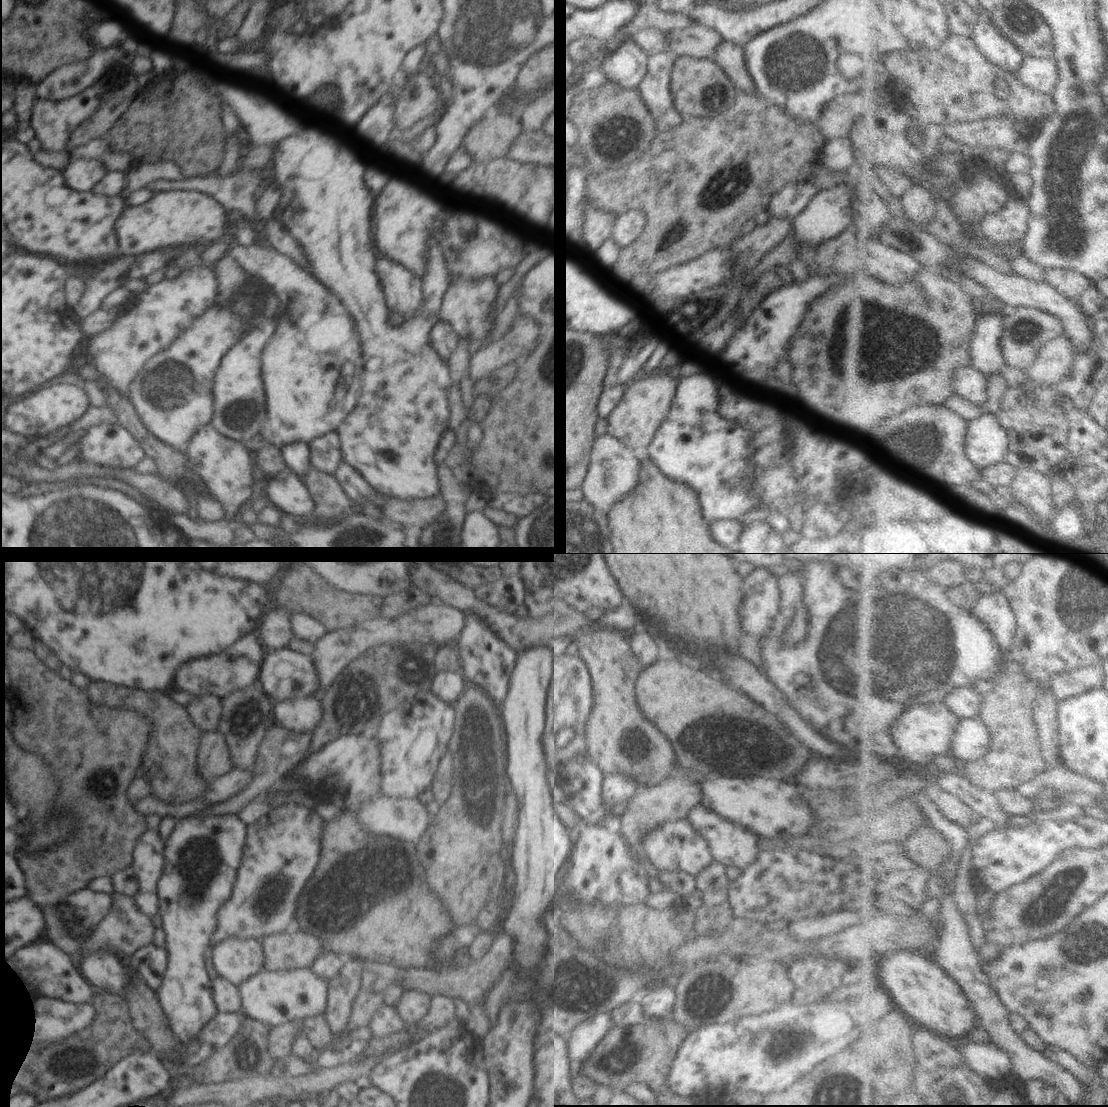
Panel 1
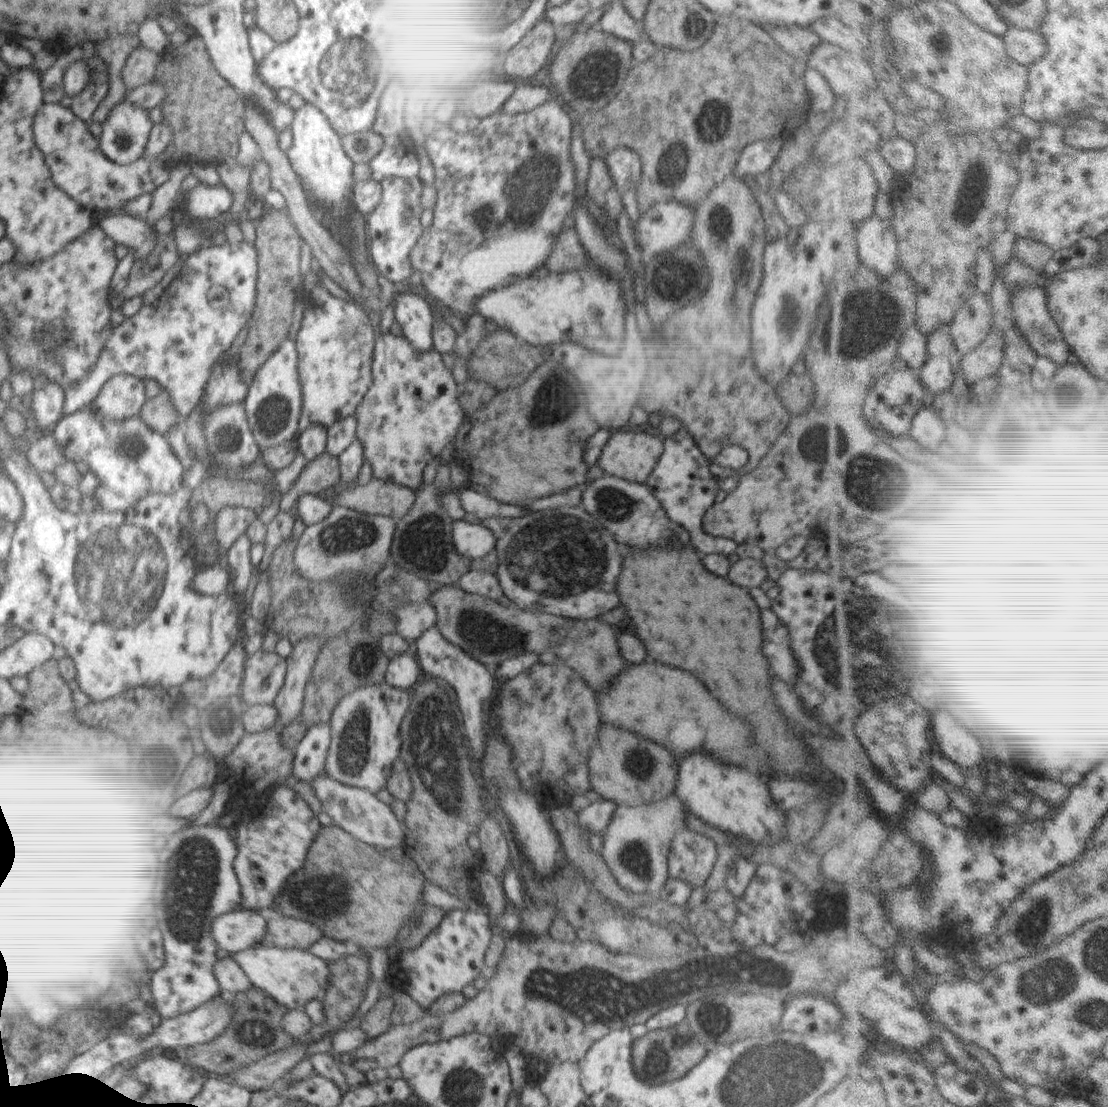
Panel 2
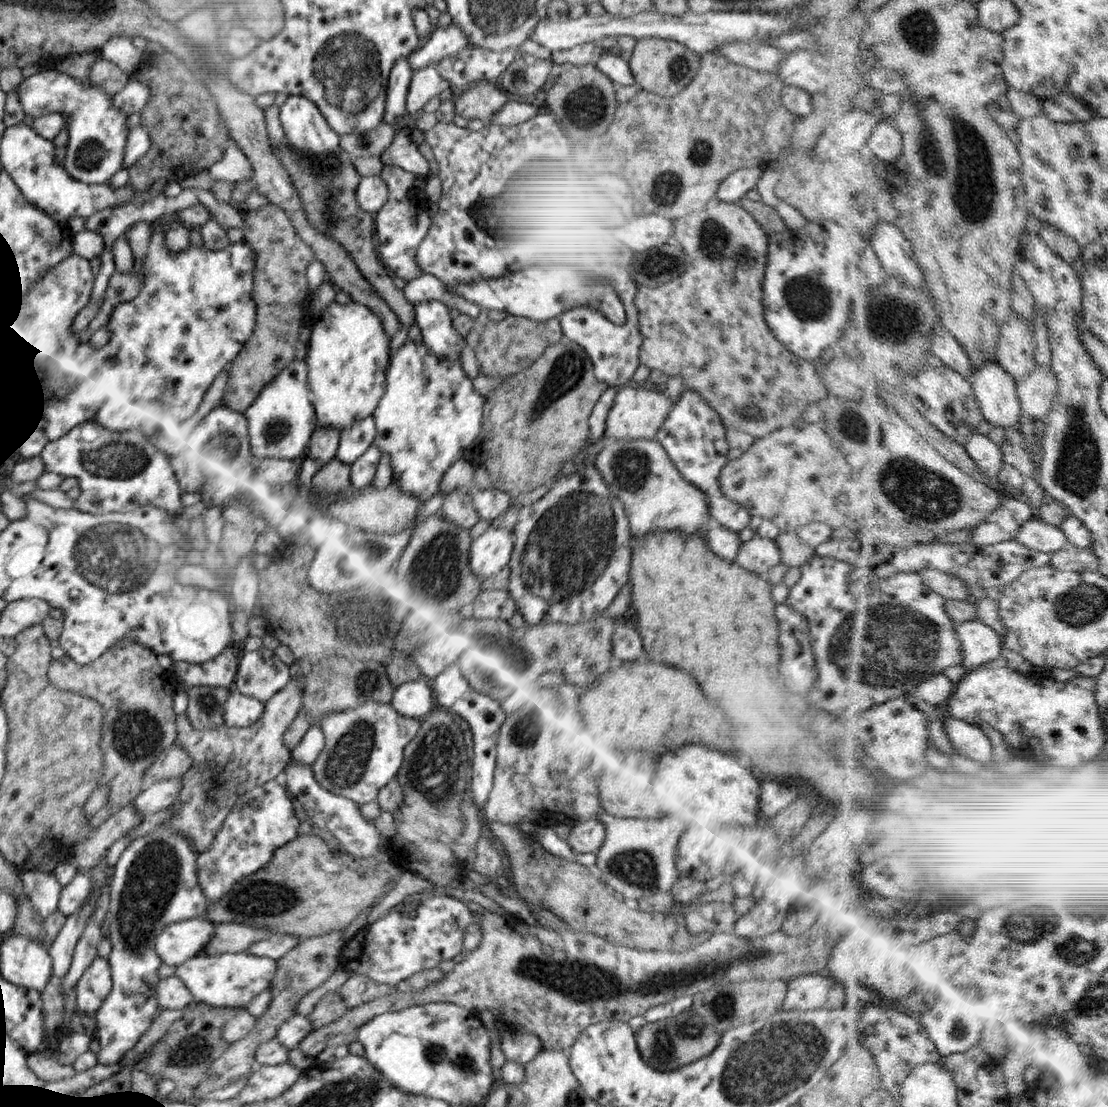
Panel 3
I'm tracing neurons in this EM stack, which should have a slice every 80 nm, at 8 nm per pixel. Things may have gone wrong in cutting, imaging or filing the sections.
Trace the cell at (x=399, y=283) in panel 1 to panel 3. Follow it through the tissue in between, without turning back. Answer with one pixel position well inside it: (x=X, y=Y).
(x=433, y=319)

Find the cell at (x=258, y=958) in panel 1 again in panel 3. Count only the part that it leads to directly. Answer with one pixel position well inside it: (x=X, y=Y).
(x=179, y=943)

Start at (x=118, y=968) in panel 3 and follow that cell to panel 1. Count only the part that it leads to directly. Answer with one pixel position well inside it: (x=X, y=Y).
(x=203, y=853)

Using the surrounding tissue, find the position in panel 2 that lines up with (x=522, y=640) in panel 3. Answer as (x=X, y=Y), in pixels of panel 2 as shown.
(x=516, y=620)

